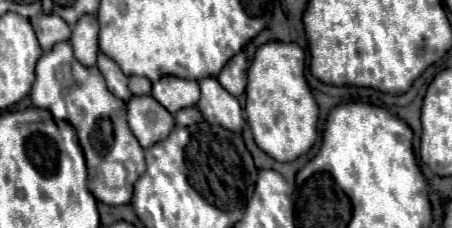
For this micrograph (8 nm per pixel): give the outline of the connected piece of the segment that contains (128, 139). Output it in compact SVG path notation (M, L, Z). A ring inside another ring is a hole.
M58 43L52 51L44 53L37 62L35 68L35 80L33 82L30 97L32 105L36 109L46 109L54 115L54 119L66 121L68 111L68 123L76 129L78 141L82 145L82 151L86 155L86 163L90 167L90 191L96 197L96 201L102 201L106 205L122 205L130 203L132 199L132 185L134 181L146 171L142 147L138 145L136 137L132 135L128 123L126 123L126 103L114 97L104 83L104 77L98 73L96 67L84 67L80 65L74 55L70 43ZM122 151L122 163L126 167L126 183L122 187L106 187L104 177L98 171L98 165L94 157L100 161L108 159L106 155ZM100 175L100 177L94 177Z

